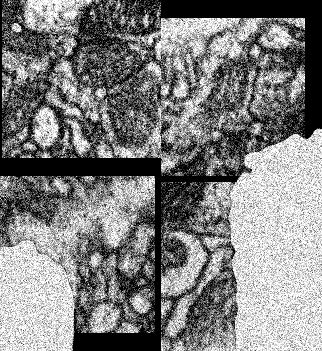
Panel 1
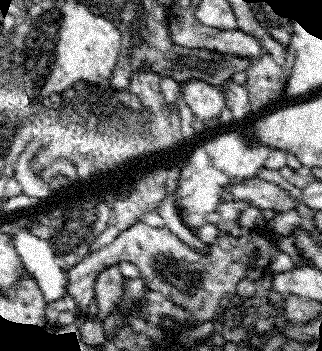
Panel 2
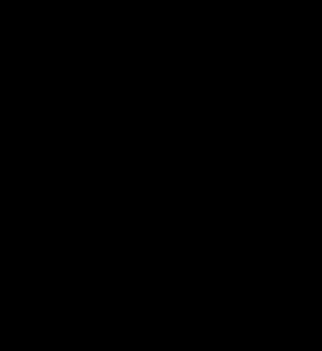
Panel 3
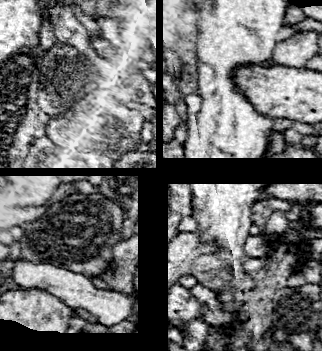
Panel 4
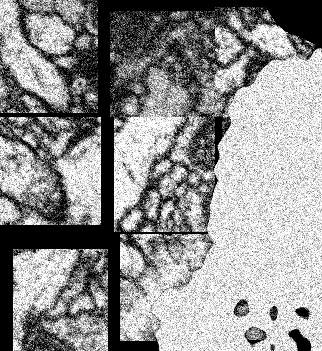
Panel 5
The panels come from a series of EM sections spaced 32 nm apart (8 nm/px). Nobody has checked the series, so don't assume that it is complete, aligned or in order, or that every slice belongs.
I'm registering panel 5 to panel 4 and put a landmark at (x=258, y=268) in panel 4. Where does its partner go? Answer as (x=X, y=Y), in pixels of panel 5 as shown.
(x=140, y=86)

